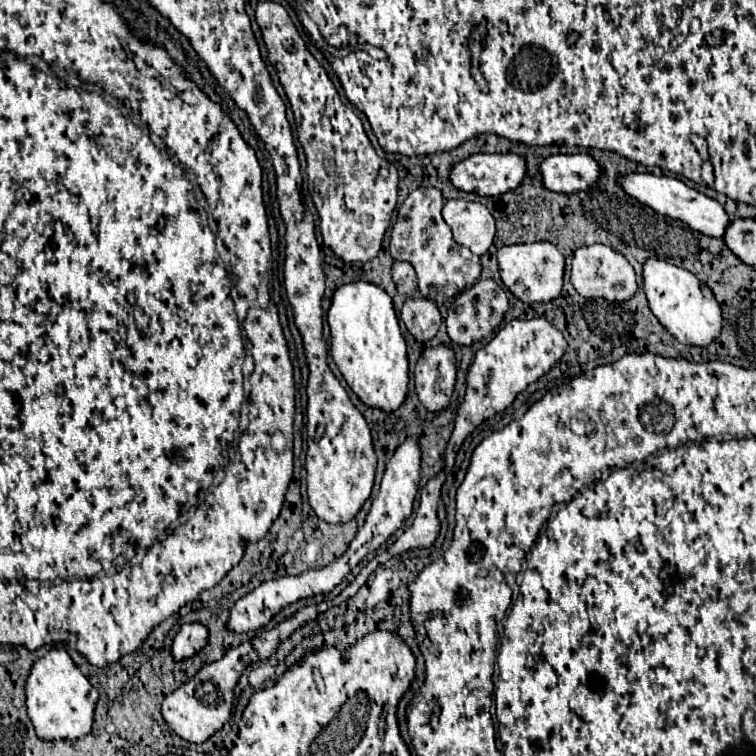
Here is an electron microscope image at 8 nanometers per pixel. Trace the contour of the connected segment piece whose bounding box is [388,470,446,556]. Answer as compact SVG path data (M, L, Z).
M446 470L436 474L428 484L420 490L420 508L410 528L404 530L402 536L388 548L390 556L400 556L414 548L430 548L440 532L440 522L436 516L436 504L440 500L440 488L444 484Z

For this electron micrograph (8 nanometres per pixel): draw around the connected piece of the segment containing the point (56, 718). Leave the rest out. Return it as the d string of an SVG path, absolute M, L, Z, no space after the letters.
M52 648L42 656L28 676L26 704L28 716L36 728L36 734L44 740L78 740L92 730L94 708L98 702L98 690L74 664L64 648Z

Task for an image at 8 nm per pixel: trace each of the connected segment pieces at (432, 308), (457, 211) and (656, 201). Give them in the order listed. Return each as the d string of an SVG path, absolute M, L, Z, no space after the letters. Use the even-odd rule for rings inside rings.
M410 298L402 308L402 322L418 342L428 342L436 336L442 318L436 314L436 302L428 298Z
M448 200L442 208L446 224L452 228L456 242L468 246L476 256L488 252L494 242L494 218L480 202Z
M634 172L634 174L622 176L622 178L620 178L620 184L622 184L622 188L626 190L626 194L630 194L630 196L634 196L636 200L640 200L642 204L654 208L656 212L666 214L666 216L670 216L670 218L674 218L674 220L682 220L682 222L688 224L692 230L702 232L702 234L706 234L706 236L724 238L724 232L726 232L726 228L728 228L728 224L730 224L730 216L728 216L728 212L724 210L724 206L722 206L718 200L714 200L714 198L710 198L710 196L706 196L706 194L702 194L702 192L690 188L690 186L686 186L682 180L678 180L678 178L668 178L668 176L638 174L638 172Z

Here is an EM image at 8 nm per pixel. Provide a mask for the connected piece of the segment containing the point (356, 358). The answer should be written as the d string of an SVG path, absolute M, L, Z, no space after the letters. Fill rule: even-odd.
M350 282L336 288L328 310L332 358L352 392L368 406L396 410L408 394L406 342L396 322L392 298L376 284Z

